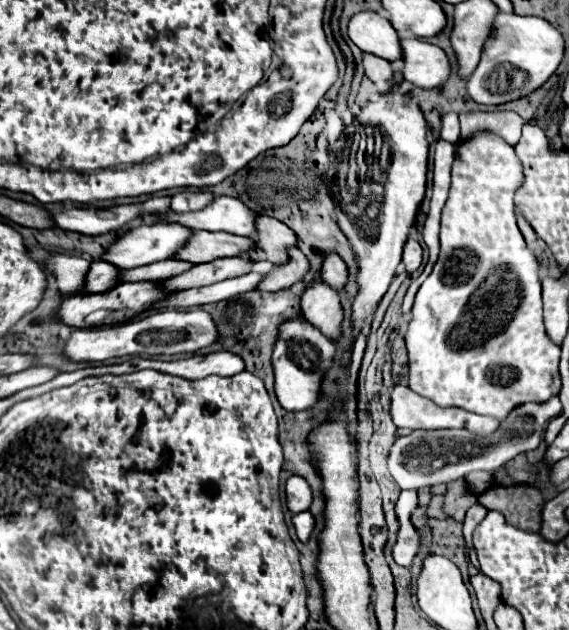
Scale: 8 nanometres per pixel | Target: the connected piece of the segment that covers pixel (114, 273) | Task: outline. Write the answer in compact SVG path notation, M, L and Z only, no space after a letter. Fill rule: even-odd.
M95 261L87 273L87 293L105 293L121 283L121 269L107 263Z

